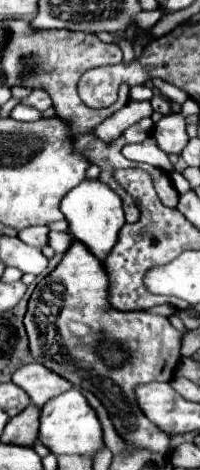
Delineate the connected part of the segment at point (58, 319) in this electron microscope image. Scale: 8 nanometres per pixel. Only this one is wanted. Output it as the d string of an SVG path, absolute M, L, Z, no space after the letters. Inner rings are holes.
M71 237L71 247L65 251L61 263L49 273L45 275L37 285L35 285L35 291L31 293L31 299L29 299L29 309L27 309L27 315L25 315L25 329L27 329L27 335L29 335L29 347L31 347L31 355L35 361L43 363L45 367L49 367L51 371L59 373L61 377L69 379L75 387L83 387L91 393L95 393L99 397L99 401L105 405L105 409L109 411L111 415L111 421L113 421L113 427L115 431L123 437L123 441L127 443L127 447L131 451L137 451L137 449L147 449L151 453L169 453L169 435L161 433L145 415L143 411L139 409L137 405L137 397L135 397L135 387L137 385L145 385L145 383L151 383L151 381L171 381L173 379L173 373L175 373L175 367L181 359L181 337L183 333L177 331L167 317L161 317L161 315L153 315L149 311L111 311L109 309L109 303L105 301L107 299L107 277L105 277L105 271L101 267L101 263L97 261L97 257L83 245L83 243L77 243L73 237ZM101 339L113 339L113 341L119 341L123 343L129 351L131 351L131 357L125 365L117 367L117 369L111 369L103 363L103 359L95 353L95 343L99 343Z

